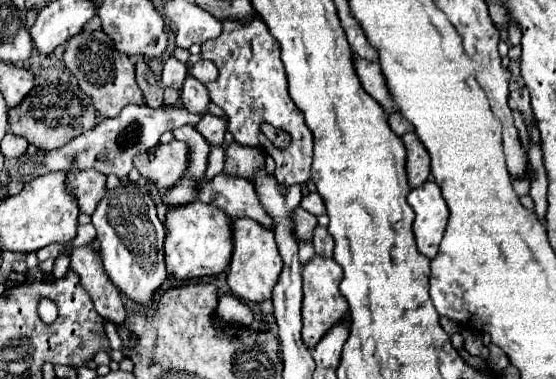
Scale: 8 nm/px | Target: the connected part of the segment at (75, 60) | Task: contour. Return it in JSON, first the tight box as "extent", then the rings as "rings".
{"extent":[61,32,145,116],"rings":[[[79,32],[71,36],[65,44],[61,62],[65,68],[77,78],[79,88],[93,100],[95,112],[105,116],[117,116],[125,106],[137,104],[143,106],[145,98],[135,82],[135,66],[131,64],[127,54],[121,54],[115,50],[115,44],[105,32]]]}

